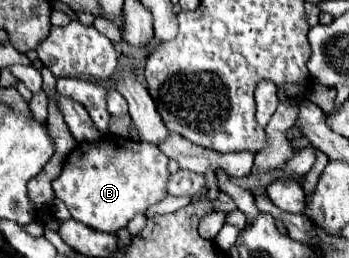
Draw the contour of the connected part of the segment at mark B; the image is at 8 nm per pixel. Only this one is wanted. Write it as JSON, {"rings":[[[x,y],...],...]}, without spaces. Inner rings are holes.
{"rings":[[[109,134],[99,144],[77,144],[67,156],[61,176],[53,180],[53,190],[77,222],[99,232],[115,234],[135,214],[143,214],[151,204],[167,196],[167,162],[167,156],[155,144],[123,140]]]}

